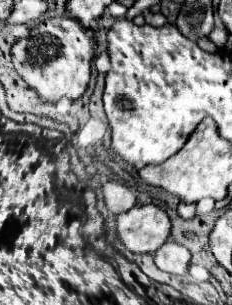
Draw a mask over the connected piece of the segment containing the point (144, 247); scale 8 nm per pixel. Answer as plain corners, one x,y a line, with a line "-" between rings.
137,204
135,208
117,214
115,230
117,238
131,252
155,252
165,244
171,222
167,212
159,206

